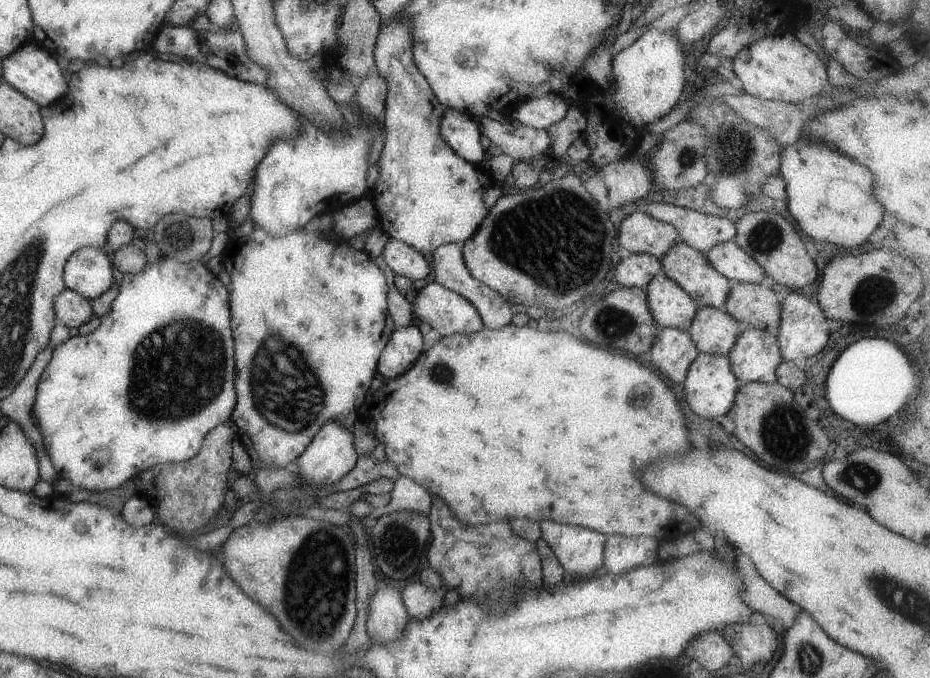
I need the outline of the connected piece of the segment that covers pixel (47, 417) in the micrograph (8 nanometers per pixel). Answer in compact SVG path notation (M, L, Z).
M160 255L157 262L145 262L145 268L139 274L123 274L119 293L111 302L109 312L99 318L99 326L91 334L69 337L58 344L52 350L51 359L37 382L31 419L34 418L36 428L42 436L42 444L55 469L57 480L69 480L73 486L83 488L83 490L95 490L95 492L113 490L128 479L134 480L142 471L151 469L153 466L188 460L201 447L201 442L207 432L219 424L228 422L236 402L236 395L233 387L233 380L235 380L233 348L231 348L233 342L229 342L229 326L227 326L229 306L227 304L228 292L225 286L199 261L178 262L175 258Z

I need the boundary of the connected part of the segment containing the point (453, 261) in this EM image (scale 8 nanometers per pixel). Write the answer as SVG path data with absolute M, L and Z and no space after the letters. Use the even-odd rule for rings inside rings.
M450 243L440 245L431 254L431 265L435 273L433 282L464 297L477 310L482 324L487 329L497 329L510 324L515 308L510 306L497 292L480 284L469 275L462 258L461 248L461 243Z

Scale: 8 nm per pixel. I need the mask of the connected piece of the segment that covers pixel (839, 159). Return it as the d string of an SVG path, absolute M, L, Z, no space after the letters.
M801 136L781 150L778 174L785 181L786 205L809 238L854 251L877 228L883 210L871 196L869 170L845 160L845 156L823 144Z

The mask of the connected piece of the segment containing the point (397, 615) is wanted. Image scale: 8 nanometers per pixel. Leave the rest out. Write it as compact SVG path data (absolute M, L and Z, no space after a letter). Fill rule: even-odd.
M389 582L387 586L389 588L378 586L367 604L366 634L375 644L397 640L409 618L400 593L392 588Z

